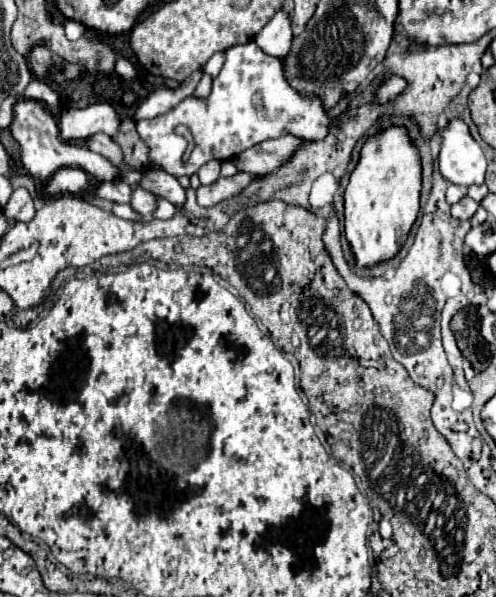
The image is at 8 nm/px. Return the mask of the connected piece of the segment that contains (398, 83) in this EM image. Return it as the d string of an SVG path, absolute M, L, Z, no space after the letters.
M390 76L390 78L380 86L376 100L378 100L380 104L390 102L390 100L394 100L394 98L404 90L404 86L406 86L404 78L400 78L400 76Z

